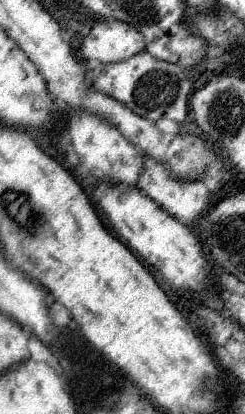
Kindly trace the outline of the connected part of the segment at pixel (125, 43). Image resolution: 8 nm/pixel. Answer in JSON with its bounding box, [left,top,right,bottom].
[78,20,147,63]

